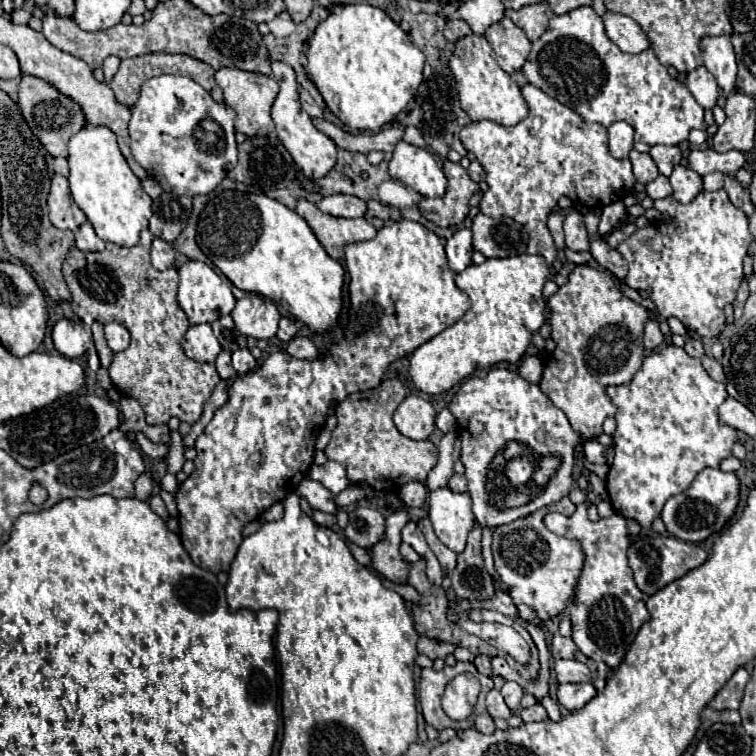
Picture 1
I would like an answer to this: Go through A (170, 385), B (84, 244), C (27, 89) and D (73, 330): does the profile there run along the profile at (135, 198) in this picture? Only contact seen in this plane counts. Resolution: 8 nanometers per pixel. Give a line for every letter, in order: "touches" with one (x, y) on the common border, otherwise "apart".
A: touches (126, 245)
B: touches (95, 231)
C: touches (70, 137)
D: apart

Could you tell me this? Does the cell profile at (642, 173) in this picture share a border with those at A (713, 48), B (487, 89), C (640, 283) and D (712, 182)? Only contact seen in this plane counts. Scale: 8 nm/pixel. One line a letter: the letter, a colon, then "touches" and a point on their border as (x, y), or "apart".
A: apart
B: apart
C: apart
D: apart

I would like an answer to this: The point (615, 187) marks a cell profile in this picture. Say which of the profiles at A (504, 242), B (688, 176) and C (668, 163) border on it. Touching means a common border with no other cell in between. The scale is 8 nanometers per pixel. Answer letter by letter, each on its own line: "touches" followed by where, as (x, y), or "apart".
A: touches (515, 221)
B: apart
C: apart

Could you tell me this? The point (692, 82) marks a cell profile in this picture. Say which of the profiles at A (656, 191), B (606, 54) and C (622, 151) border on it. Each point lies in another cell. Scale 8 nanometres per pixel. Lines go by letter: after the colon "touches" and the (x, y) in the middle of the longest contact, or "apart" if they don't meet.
A: apart
B: touches (692, 95)
C: apart

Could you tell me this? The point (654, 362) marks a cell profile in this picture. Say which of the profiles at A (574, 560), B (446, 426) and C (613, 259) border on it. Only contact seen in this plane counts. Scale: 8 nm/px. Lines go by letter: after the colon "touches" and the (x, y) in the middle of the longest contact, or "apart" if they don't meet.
A: apart
B: apart
C: apart

